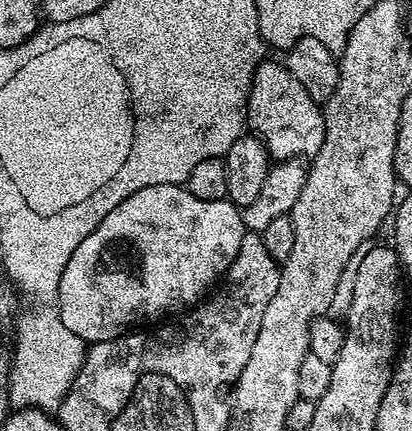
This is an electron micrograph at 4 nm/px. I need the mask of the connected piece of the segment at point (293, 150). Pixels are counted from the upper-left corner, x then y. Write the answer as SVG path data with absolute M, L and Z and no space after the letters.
M262 61L257 66L257 72L253 74L253 84L249 87L249 102L247 104L247 127L252 134L264 143L265 148L269 150L270 160L304 160L306 157L312 157L319 153L319 149L325 140L325 113L319 106L319 103L312 99L310 93L307 93L303 85L299 84L299 89L293 87L289 89L289 79L292 77L289 68L284 62L269 63Z

